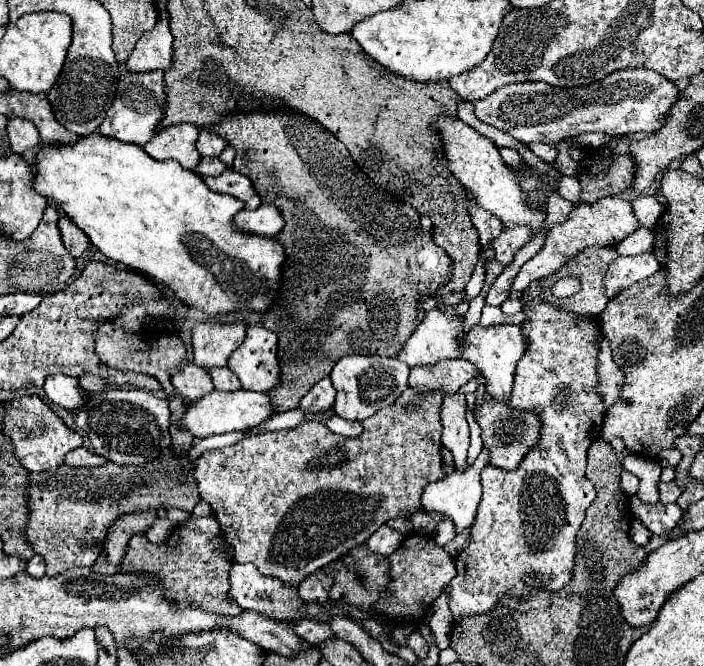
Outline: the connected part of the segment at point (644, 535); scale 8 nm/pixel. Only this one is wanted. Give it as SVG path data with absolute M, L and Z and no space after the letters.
M635 521L635 523L631 525L631 539L633 539L637 545L645 547L645 545L649 543L649 539L651 539L651 531L649 531L643 523Z

